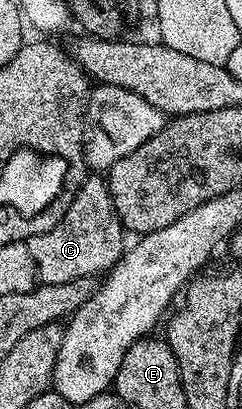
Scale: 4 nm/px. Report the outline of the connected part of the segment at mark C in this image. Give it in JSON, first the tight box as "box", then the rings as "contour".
{"box":[26,174,127,285],"contour":[[[91,174],[84,177],[62,220],[49,231],[31,235],[26,243],[29,254],[33,255],[38,279],[44,284],[60,285],[61,282],[75,281],[79,277],[96,277],[110,271],[127,249],[125,235],[106,179],[102,175]]]}

